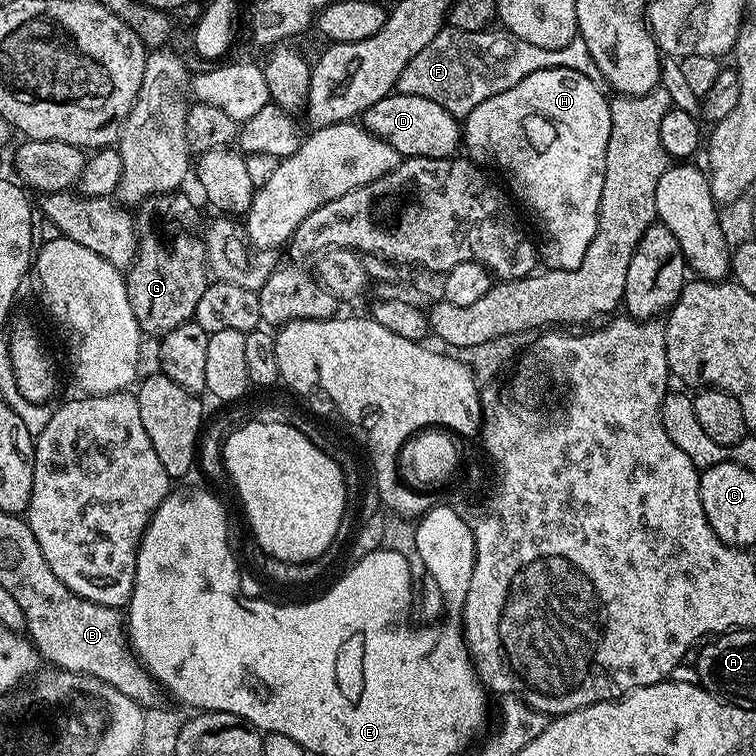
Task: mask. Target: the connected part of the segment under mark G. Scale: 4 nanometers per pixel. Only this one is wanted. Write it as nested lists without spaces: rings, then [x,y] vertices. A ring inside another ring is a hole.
[[[184,190],[161,192],[149,196],[135,209],[136,222],[136,261],[127,269],[128,297],[130,310],[134,310],[134,318],[138,318],[141,333],[148,332],[153,338],[159,338],[165,332],[174,330],[174,326],[182,326],[196,315],[198,298],[208,289],[210,269],[204,251],[201,233],[196,233],[200,224],[200,212],[192,205],[190,197]]]

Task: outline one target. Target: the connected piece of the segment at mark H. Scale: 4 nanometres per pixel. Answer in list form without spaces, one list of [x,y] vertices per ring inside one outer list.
[[[547,68],[530,74],[530,78],[522,78],[522,82],[518,82],[518,86],[510,86],[510,90],[502,90],[502,94],[494,94],[490,98],[486,98],[486,102],[474,106],[472,113],[463,117],[462,120],[462,148],[463,151],[468,151],[465,152],[467,159],[481,166],[493,164],[504,175],[503,183],[506,185],[507,191],[511,195],[513,192],[517,202],[540,223],[540,232],[544,235],[544,241],[539,241],[538,256],[543,263],[544,260],[548,263],[545,265],[549,269],[574,270],[580,266],[582,258],[586,258],[586,246],[590,246],[590,242],[594,242],[594,234],[598,230],[598,206],[602,198],[602,182],[606,170],[606,142],[610,142],[610,100],[609,97],[604,97],[603,91],[605,92],[605,89],[597,81],[586,78],[586,74],[578,74],[578,70]]]

